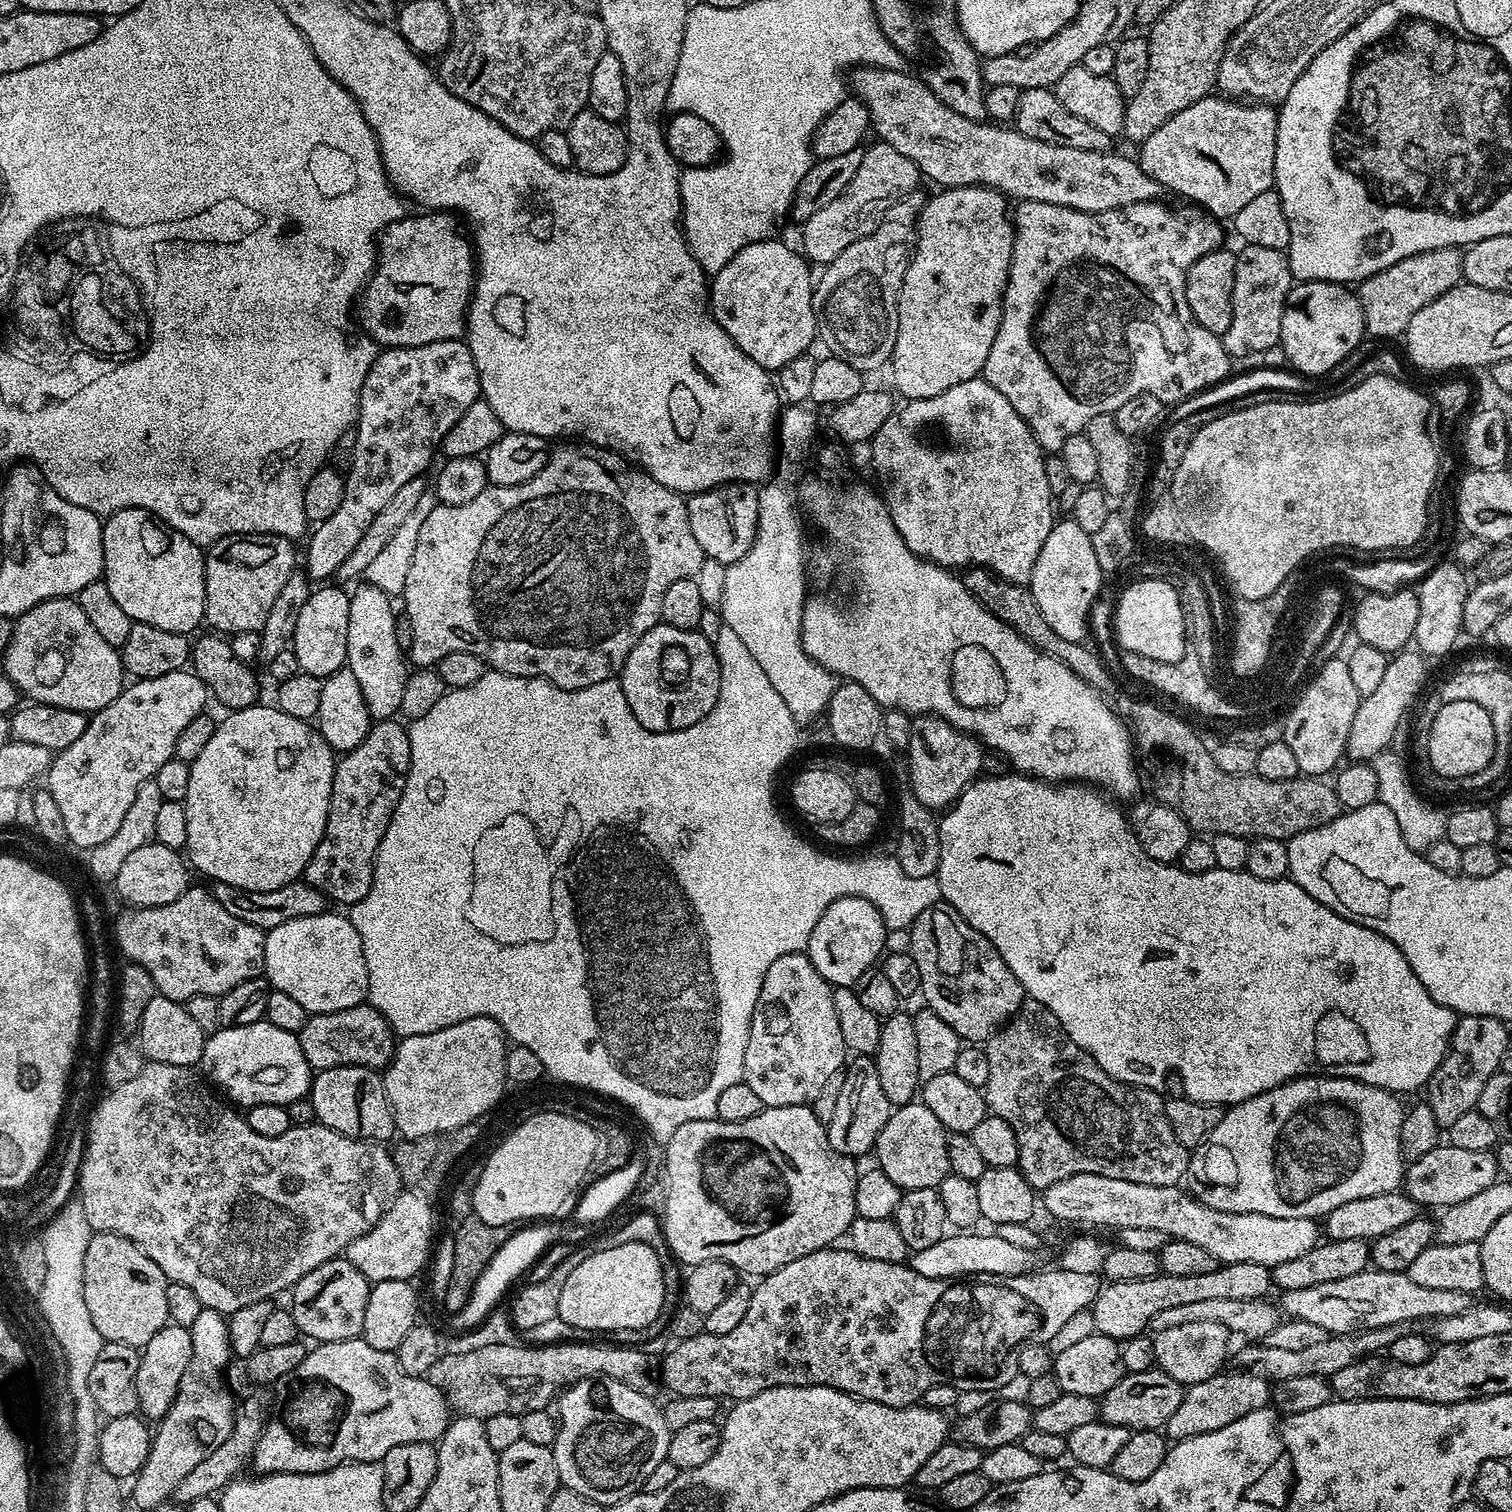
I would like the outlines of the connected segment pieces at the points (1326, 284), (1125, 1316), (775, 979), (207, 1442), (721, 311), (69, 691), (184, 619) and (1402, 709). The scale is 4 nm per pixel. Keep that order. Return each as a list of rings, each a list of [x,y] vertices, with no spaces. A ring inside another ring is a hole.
[[[1305,280],[1297,283],[1292,291],[1288,294],[1288,305],[1284,308],[1282,314],[1282,334],[1280,335],[1280,345],[1285,348],[1287,363],[1294,366],[1300,372],[1305,372],[1308,376],[1324,376],[1331,368],[1336,368],[1356,347],[1360,344],[1360,339],[1365,339],[1366,333],[1364,331],[1364,315],[1362,314],[1362,306],[1360,305],[1359,295],[1351,287],[1343,284],[1332,284],[1328,280]]]
[[[1238,1262],[1237,1264],[1220,1264],[1214,1270],[1210,1270],[1210,1274],[1198,1274],[1191,1278],[1174,1278],[1173,1276],[1165,1276],[1163,1274],[1155,1276],[1154,1278],[1138,1278],[1134,1282],[1108,1282],[1101,1287],[1100,1292],[1096,1296],[1096,1300],[1091,1306],[1091,1314],[1094,1318],[1094,1326],[1096,1327],[1097,1333],[1101,1336],[1109,1336],[1115,1340],[1125,1340],[1131,1336],[1139,1336],[1151,1325],[1154,1314],[1158,1314],[1158,1310],[1166,1310],[1170,1306],[1187,1306],[1193,1302],[1202,1302],[1203,1300],[1209,1300],[1213,1298],[1234,1298],[1235,1300],[1263,1300],[1269,1294],[1268,1291],[1273,1291],[1274,1285],[1272,1282],[1272,1269],[1266,1266],[1258,1266],[1258,1262]]]
[[[804,952],[782,954],[782,958],[773,962],[770,970],[766,970],[750,1022],[743,1078],[743,1083],[748,1084],[754,1094],[758,1094],[761,1105],[769,1108],[811,1105],[812,1100],[822,1094],[822,1086],[826,1086],[826,1082],[845,1067],[846,1049],[834,1008],[833,989],[833,985],[828,984],[818,970],[814,970],[814,962],[810,962]]]
[[[201,1307],[198,1319],[191,1326],[192,1353],[190,1354],[190,1366],[182,1374],[182,1382],[176,1391],[174,1402],[170,1406],[164,1419],[159,1421],[155,1429],[152,1445],[148,1451],[148,1460],[142,1466],[142,1470],[130,1484],[130,1500],[140,1508],[156,1508],[164,1499],[171,1497],[176,1487],[186,1474],[189,1474],[198,1462],[229,1437],[231,1428],[234,1426],[235,1410],[237,1401],[228,1389],[228,1384],[224,1381],[224,1371],[228,1368],[228,1360],[233,1359],[232,1347],[228,1341],[228,1322],[221,1313],[215,1312],[213,1308]]]
[[[777,238],[759,240],[734,254],[722,270],[714,273],[710,280],[710,307],[712,317],[719,322],[722,330],[734,338],[736,345],[742,349],[758,366],[769,370],[778,370],[791,362],[793,358],[805,355],[808,348],[818,336],[816,307],[812,304],[814,272],[809,261],[799,251]]]
[[[72,598],[47,600],[15,617],[12,641],[2,660],[2,671],[17,693],[33,704],[91,714],[110,706],[126,687],[119,651],[99,636]]]
[[[127,508],[112,513],[103,521],[104,584],[110,594],[137,624],[158,626],[192,634],[204,620],[206,578],[201,545],[186,534],[161,524],[145,508]]]
[[[1405,650],[1395,653],[1386,666],[1386,674],[1374,694],[1363,697],[1358,706],[1358,714],[1354,714],[1354,726],[1350,730],[1350,738],[1346,749],[1347,755],[1356,762],[1371,761],[1379,752],[1385,751],[1388,744],[1396,736],[1408,707],[1416,700],[1424,679],[1428,676],[1425,657],[1416,650]]]

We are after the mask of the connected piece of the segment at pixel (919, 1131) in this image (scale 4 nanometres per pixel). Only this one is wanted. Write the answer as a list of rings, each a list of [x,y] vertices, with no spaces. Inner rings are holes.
[[[924,1103],[901,1104],[893,1111],[886,1126],[882,1126],[882,1130],[878,1134],[874,1149],[875,1163],[886,1174],[886,1178],[890,1178],[890,1182],[894,1182],[904,1192],[923,1188],[939,1189],[942,1178],[950,1175],[946,1154],[948,1133],[948,1129],[942,1126],[942,1122],[938,1122],[938,1118],[934,1118],[934,1114]]]

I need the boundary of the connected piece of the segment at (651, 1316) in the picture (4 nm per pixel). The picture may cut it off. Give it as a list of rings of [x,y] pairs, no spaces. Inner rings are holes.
[[[616,1242],[613,1248],[594,1250],[590,1258],[578,1262],[568,1272],[566,1286],[558,1298],[559,1323],[569,1324],[580,1332],[628,1332],[631,1328],[648,1328],[666,1305],[666,1270],[658,1262],[658,1254],[645,1244]]]

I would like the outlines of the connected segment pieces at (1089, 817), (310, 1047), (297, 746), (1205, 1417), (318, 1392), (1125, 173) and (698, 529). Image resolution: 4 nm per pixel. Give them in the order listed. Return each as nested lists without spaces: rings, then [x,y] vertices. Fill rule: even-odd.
[[[1023,774],[1011,775],[985,775],[973,780],[951,808],[939,817],[940,895],[947,907],[955,910],[992,943],[1025,993],[1049,1008],[1054,1018],[1062,1022],[1062,1030],[1066,1030],[1072,1041],[1086,1050],[1106,1074],[1134,1088],[1160,1090],[1168,1075],[1176,1072],[1180,1079],[1179,1091],[1187,1099],[1196,1104],[1221,1106],[1241,1104],[1299,1076],[1341,1076],[1397,1094],[1419,1093],[1427,1085],[1447,1054],[1458,1016],[1451,1008],[1430,998],[1426,986],[1418,982],[1418,974],[1410,970],[1410,962],[1406,962],[1402,950],[1398,950],[1390,938],[1366,926],[1358,926],[1358,922],[1350,922],[1342,918],[1342,914],[1322,906],[1322,902],[1310,898],[1310,894],[1291,878],[1263,880],[1246,871],[1217,867],[1202,874],[1190,874],[1176,864],[1163,864],[1150,858],[1146,850],[1142,850],[1133,825],[1128,825],[1123,810],[1111,804],[1116,802],[1095,787],[1080,782],[1049,782]]]
[[[367,1002],[350,1006],[350,1010],[309,1015],[306,1026],[302,1026],[298,1035],[302,1054],[314,1070],[334,1066],[362,1066],[383,1070],[391,1062],[398,1043],[383,1014]]]
[[[257,702],[248,708],[229,711],[227,715],[224,721],[221,719],[217,723],[213,737],[202,750],[202,754],[191,763],[190,790],[182,801],[186,810],[186,838],[188,839],[186,860],[195,871],[197,868],[202,875],[209,876],[209,881],[238,886],[242,892],[278,890],[278,886],[286,886],[303,877],[314,850],[318,850],[318,842],[322,842],[322,834],[326,830],[326,818],[330,810],[330,794],[334,786],[334,770],[338,756],[324,741],[320,731],[309,721],[290,718],[290,714],[282,714],[282,710],[275,706],[267,708],[263,702]]]
[[[1225,1371],[1221,1375],[1206,1378],[1206,1382],[1189,1384],[1185,1387],[1178,1410],[1170,1414],[1170,1418],[1163,1426],[1169,1441],[1194,1438],[1198,1434],[1210,1434],[1210,1430],[1222,1430],[1222,1426],[1230,1426],[1230,1422],[1238,1422],[1238,1418],[1246,1418],[1246,1414],[1254,1410],[1269,1407],[1272,1384],[1263,1376],[1256,1376],[1250,1371],[1235,1371]]]
[[[362,1338],[320,1342],[312,1346],[312,1348],[309,1347],[305,1351],[302,1362],[298,1362],[297,1368],[290,1374],[286,1374],[286,1378],[282,1378],[274,1385],[274,1392],[276,1392],[276,1401],[270,1404],[270,1415],[267,1417],[264,1430],[261,1436],[257,1438],[256,1448],[250,1457],[251,1466],[256,1467],[255,1471],[260,1474],[270,1472],[310,1474],[311,1472],[325,1472],[331,1468],[338,1467],[339,1464],[370,1464],[380,1462],[383,1461],[384,1455],[387,1452],[394,1450],[394,1446],[402,1446],[406,1442],[426,1442],[427,1444],[432,1444],[439,1441],[450,1423],[450,1409],[446,1398],[442,1394],[442,1390],[438,1390],[438,1386],[434,1386],[425,1377],[406,1374],[398,1366],[398,1358],[395,1352],[374,1350],[374,1346],[370,1346]]]
[[[853,68],[850,72],[850,92],[855,99],[863,102],[870,110],[871,131],[877,132],[885,144],[894,146],[898,154],[906,154],[920,170],[921,177],[940,184],[941,189],[961,188],[971,184],[980,184],[984,188],[993,188],[1005,198],[1013,201],[1033,200],[1050,202],[1083,212],[1105,212],[1130,206],[1134,202],[1160,200],[1166,189],[1146,170],[1142,170],[1139,159],[1119,156],[1116,150],[1095,152],[1094,150],[1074,150],[1071,146],[1054,146],[1038,138],[1026,138],[1026,134],[1017,132],[1015,127],[1001,126],[996,122],[962,118],[958,110],[950,110],[926,87],[919,75],[911,76],[908,72],[899,72],[896,68]]]
[[[721,484],[705,492],[693,492],[687,497],[690,531],[705,557],[729,565],[746,558],[759,534],[758,491],[753,485]]]

